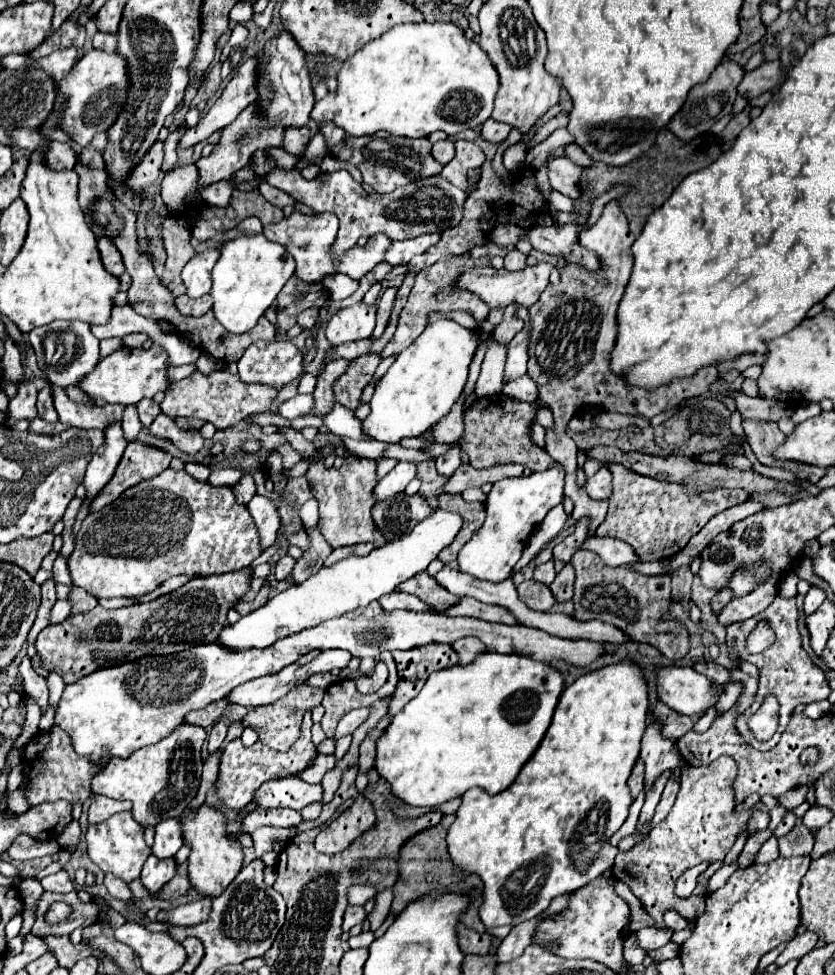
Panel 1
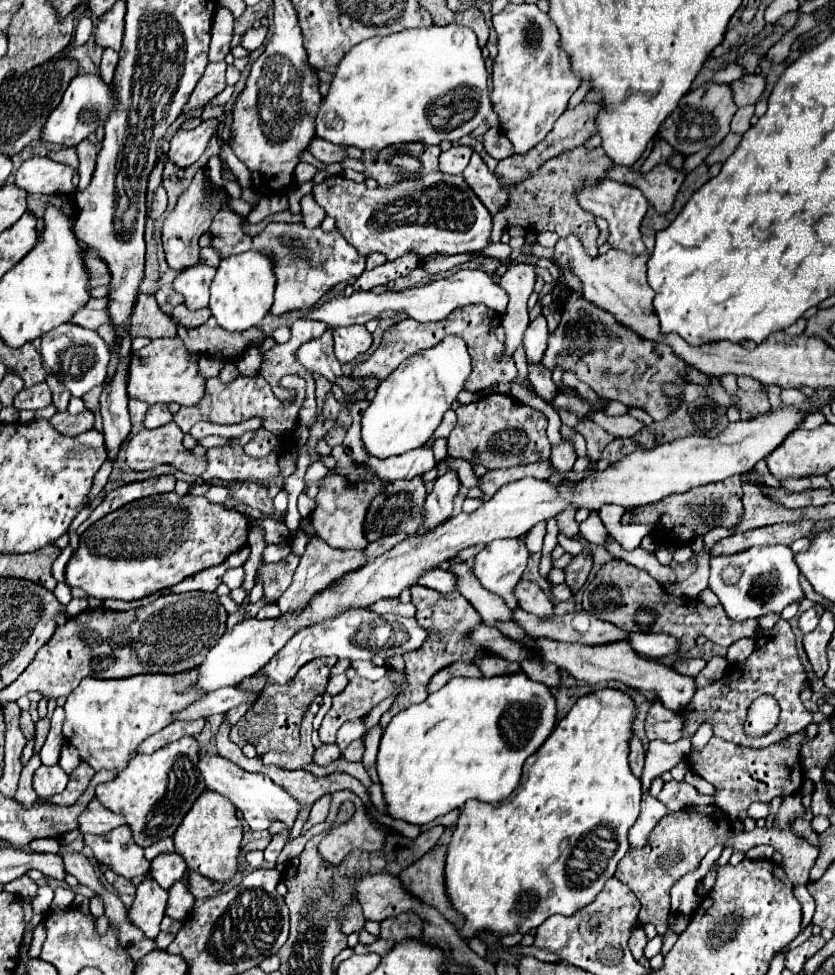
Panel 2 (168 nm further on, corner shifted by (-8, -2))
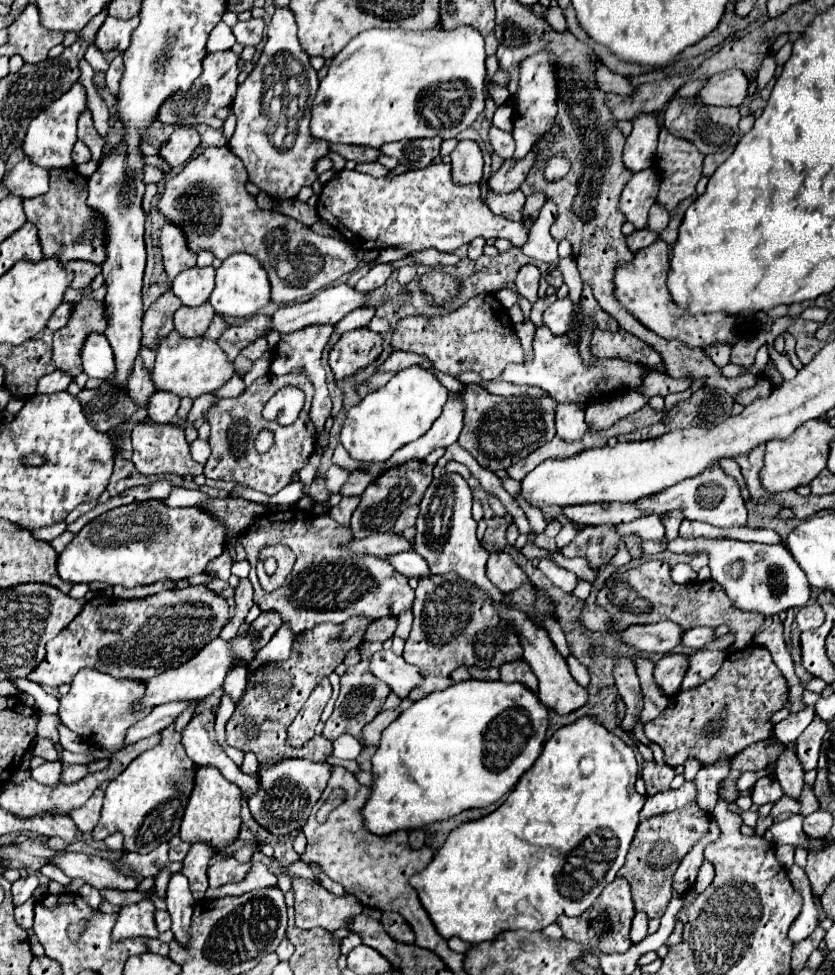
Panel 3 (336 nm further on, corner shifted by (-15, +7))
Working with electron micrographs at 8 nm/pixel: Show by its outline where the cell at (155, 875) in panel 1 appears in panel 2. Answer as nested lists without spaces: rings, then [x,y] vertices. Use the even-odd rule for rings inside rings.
[[[145,879],[137,887],[135,903],[129,909],[129,919],[133,925],[137,925],[149,939],[155,939],[159,933],[161,919],[165,917],[169,893],[157,885],[153,879]]]

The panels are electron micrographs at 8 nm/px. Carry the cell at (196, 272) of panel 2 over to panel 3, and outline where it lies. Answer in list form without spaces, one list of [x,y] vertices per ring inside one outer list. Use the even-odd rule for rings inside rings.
[[[190,268],[176,276],[172,292],[182,300],[184,306],[200,306],[208,300],[214,288],[214,268]]]

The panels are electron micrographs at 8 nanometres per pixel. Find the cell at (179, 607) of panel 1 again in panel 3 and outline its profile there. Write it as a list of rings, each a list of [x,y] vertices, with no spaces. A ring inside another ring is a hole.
[[[188,586],[184,590],[178,590],[178,588],[164,590],[154,596],[146,596],[138,600],[94,596],[92,600],[84,604],[80,616],[76,616],[76,620],[72,620],[72,624],[64,628],[60,636],[56,636],[56,640],[48,642],[48,656],[44,664],[40,664],[40,668],[36,668],[36,672],[32,672],[28,680],[38,682],[40,686],[70,684],[72,678],[82,668],[90,666],[114,678],[128,678],[128,680],[144,682],[168,668],[176,668],[184,664],[184,660],[190,660],[190,656],[194,656],[200,648],[204,648],[208,640],[214,640],[220,634],[220,630],[228,622],[228,616],[230,616],[230,608],[226,600],[210,592],[206,586]]]

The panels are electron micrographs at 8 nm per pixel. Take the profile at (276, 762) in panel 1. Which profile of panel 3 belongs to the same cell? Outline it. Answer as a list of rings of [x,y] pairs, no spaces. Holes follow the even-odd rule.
[[[324,678],[314,688],[310,698],[306,700],[302,710],[298,712],[298,716],[290,724],[290,746],[298,748],[298,746],[302,746],[304,742],[308,742],[314,736],[314,728],[316,728],[316,724],[320,720],[320,714],[322,714],[326,702],[330,700],[330,694],[332,694],[332,686],[330,686],[328,678]]]

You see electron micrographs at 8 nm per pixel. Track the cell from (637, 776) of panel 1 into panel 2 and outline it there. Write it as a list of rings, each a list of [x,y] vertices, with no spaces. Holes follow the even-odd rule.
[[[633,735],[631,737],[631,745],[629,745],[629,765],[631,765],[631,771],[635,777],[641,777],[643,775],[643,765],[645,765],[645,749],[641,745],[641,741]]]

